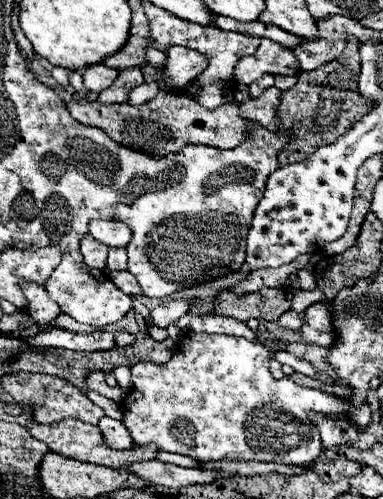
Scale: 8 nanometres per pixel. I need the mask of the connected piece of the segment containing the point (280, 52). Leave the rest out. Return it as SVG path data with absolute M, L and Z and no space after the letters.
M261 40L255 54L243 56L235 66L235 80L239 84L251 84L263 74L299 74L299 62L291 49L279 48L273 40Z

